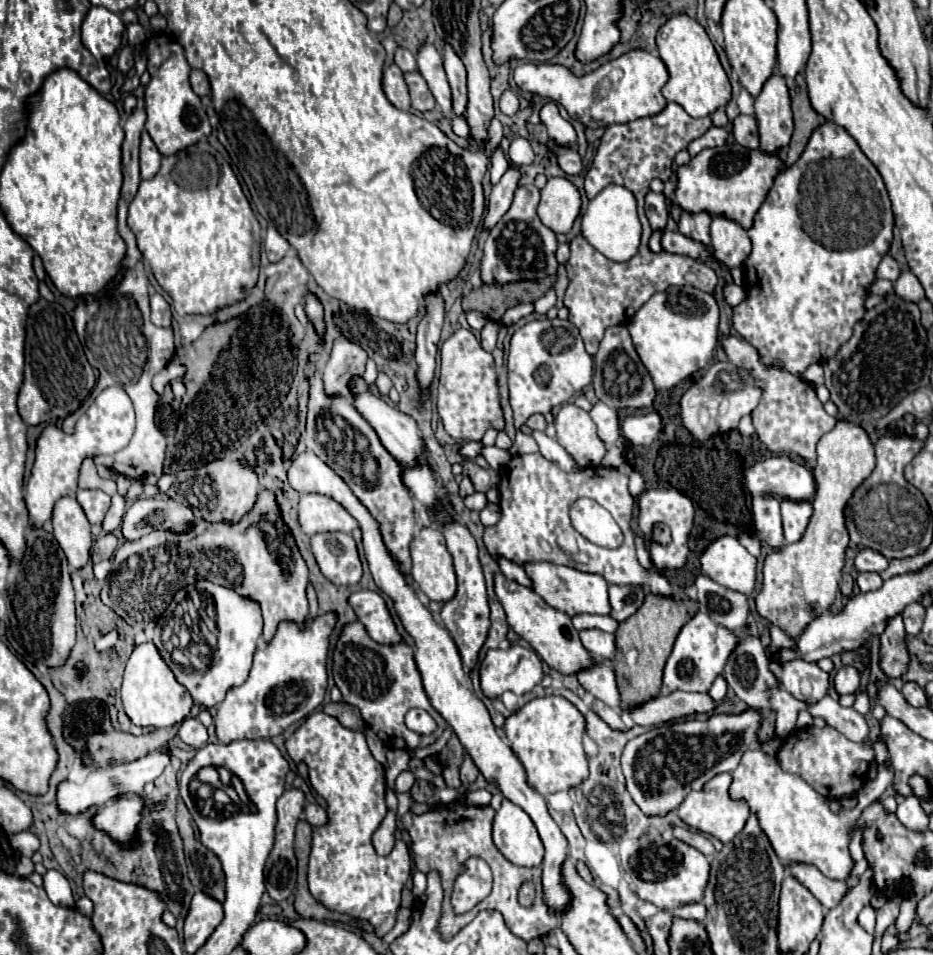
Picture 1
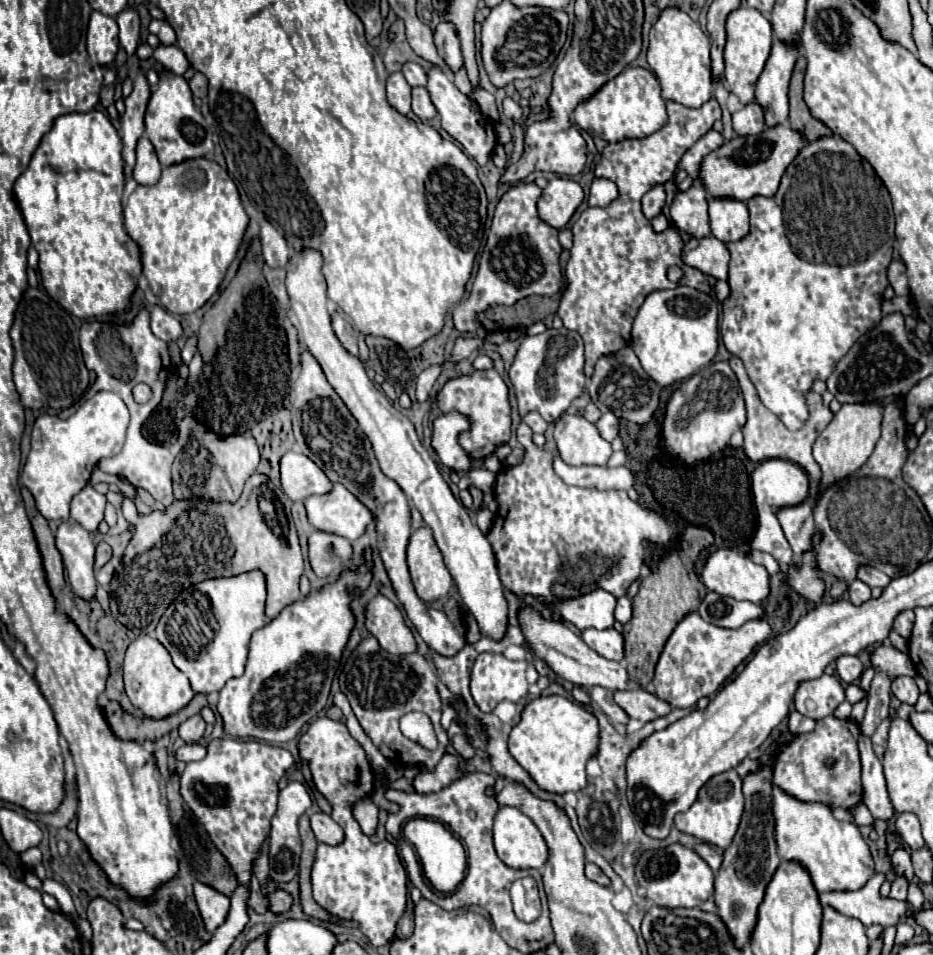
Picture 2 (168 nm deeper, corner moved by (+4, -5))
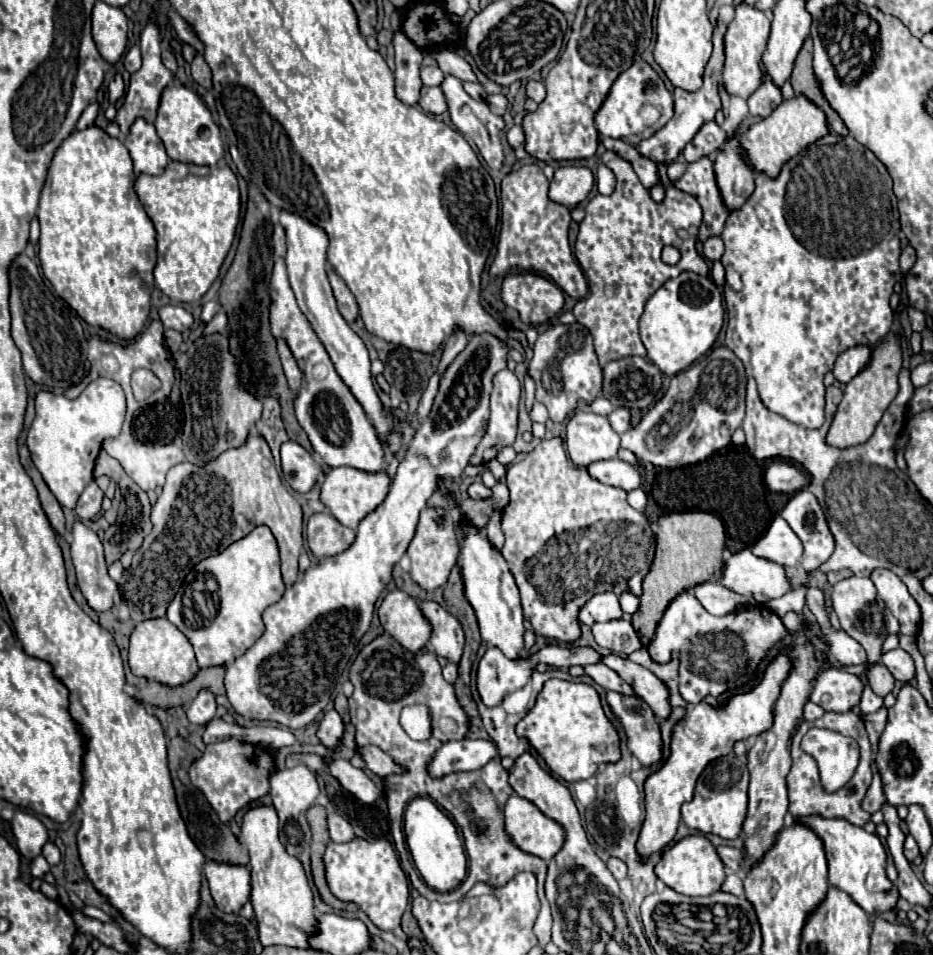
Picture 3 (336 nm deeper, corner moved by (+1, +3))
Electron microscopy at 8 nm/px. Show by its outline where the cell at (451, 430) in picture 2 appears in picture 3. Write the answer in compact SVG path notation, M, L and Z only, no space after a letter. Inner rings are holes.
M475 334L469 338L465 350L445 370L433 408L427 420L415 432L415 438L411 440L397 468L397 476L387 498L361 520L355 542L345 552L311 566L303 574L303 580L289 586L283 598L263 612L265 634L249 648L249 652L245 652L245 656L239 656L233 664L229 664L225 672L227 698L239 716L243 716L245 720L275 722L295 730L305 728L309 722L313 722L317 714L329 704L331 690L345 668L345 656L351 656L355 652L357 642L369 630L375 602L391 580L395 562L405 554L409 542L413 540L419 512L421 508L425 508L429 496L437 490L437 478L449 480L461 476L477 444L481 442L489 420L491 380L499 370L507 366L507 350L509 348L505 342L489 334Z

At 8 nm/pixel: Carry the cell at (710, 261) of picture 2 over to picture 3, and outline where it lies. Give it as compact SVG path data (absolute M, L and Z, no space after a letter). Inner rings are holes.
M711 236L703 242L703 256L711 262L717 262L721 260L723 256L723 240L719 236Z

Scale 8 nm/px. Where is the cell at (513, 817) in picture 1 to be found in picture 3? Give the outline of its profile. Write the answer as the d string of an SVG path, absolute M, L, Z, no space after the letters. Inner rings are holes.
M513 794L507 800L503 814L505 832L519 850L551 860L563 846L563 828L541 814L541 810L529 800Z

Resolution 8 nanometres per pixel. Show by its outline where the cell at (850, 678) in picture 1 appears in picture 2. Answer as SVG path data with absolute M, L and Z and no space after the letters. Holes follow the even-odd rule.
M840 656L840 658L836 658L834 664L836 664L836 672L838 672L840 680L846 684L860 680L862 670L864 670L858 656Z

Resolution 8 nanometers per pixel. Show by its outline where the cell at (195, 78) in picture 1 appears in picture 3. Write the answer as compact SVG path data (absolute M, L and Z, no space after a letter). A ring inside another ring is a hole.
M197 54L195 60L191 62L191 74L193 74L193 80L197 84L201 84L207 90L211 88L211 70L209 70L209 66L201 54Z

